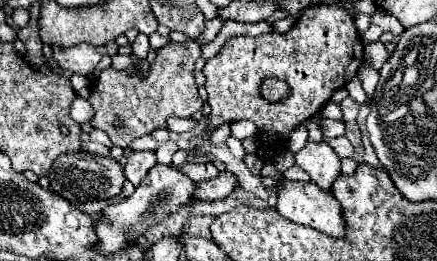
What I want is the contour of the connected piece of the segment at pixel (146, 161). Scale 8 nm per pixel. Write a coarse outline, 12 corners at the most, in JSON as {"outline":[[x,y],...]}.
{"outline":[[155,152],[127,156],[125,176],[139,184],[155,166]]}

